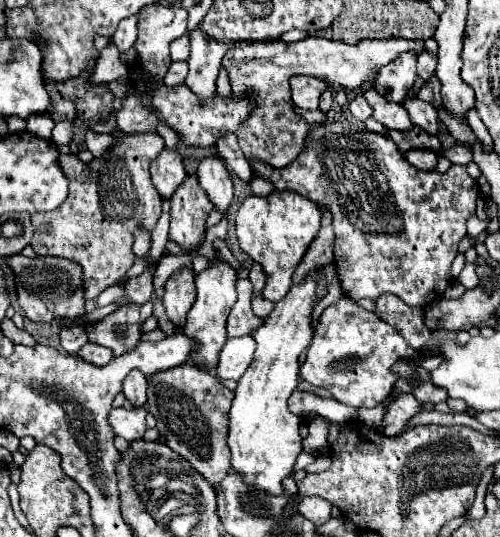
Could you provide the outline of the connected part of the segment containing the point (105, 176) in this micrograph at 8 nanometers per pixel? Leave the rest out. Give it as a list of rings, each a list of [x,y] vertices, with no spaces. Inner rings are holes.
[[[118,134],[114,136],[120,140],[118,146],[110,148],[102,158],[94,158],[90,164],[84,164],[76,156],[60,156],[62,170],[70,178],[70,192],[68,198],[64,200],[62,206],[52,210],[50,214],[34,214],[34,238],[32,238],[32,248],[36,254],[46,254],[46,256],[62,256],[78,262],[84,268],[84,290],[86,290],[86,300],[96,298],[102,290],[120,284],[130,266],[134,264],[136,256],[132,252],[134,244],[134,232],[138,228],[146,228],[148,232],[154,230],[160,214],[162,214],[162,198],[154,190],[152,180],[150,180],[150,164],[154,162],[154,156],[158,156],[164,150],[164,140],[160,134]]]

